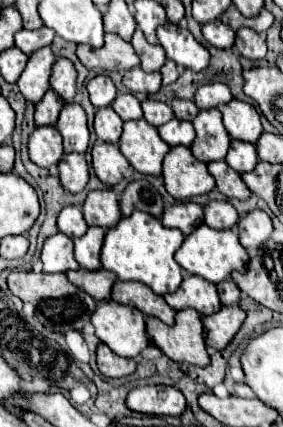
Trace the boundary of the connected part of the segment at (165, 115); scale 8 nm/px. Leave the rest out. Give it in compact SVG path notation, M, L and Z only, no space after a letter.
M146 98L146 100L142 100L142 110L144 110L146 122L150 122L150 124L156 126L156 128L174 118L172 108L170 108L166 102L158 102L158 100Z

